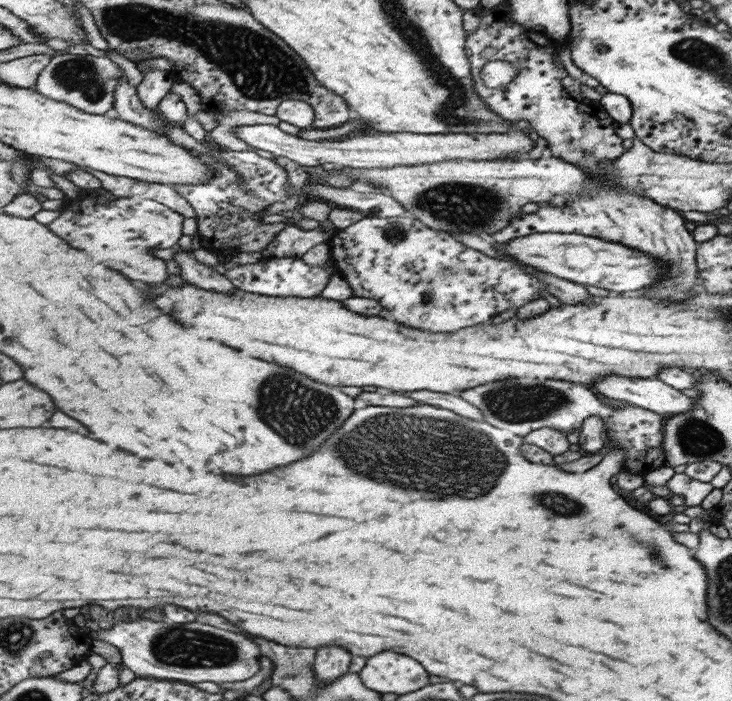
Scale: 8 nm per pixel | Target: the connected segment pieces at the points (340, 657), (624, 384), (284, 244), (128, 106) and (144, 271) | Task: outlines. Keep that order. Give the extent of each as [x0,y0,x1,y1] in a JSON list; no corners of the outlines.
[[315,646,353,683],[592,376,693,416],[261,222,338,258],[114,75,166,135],[49,192,185,284]]

